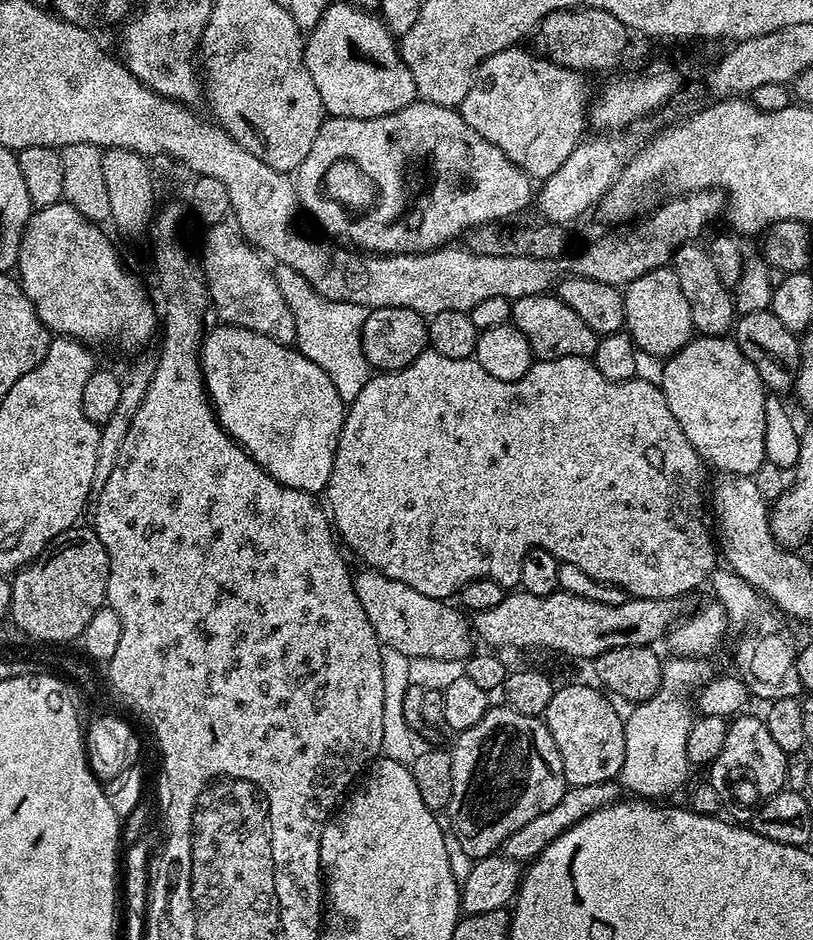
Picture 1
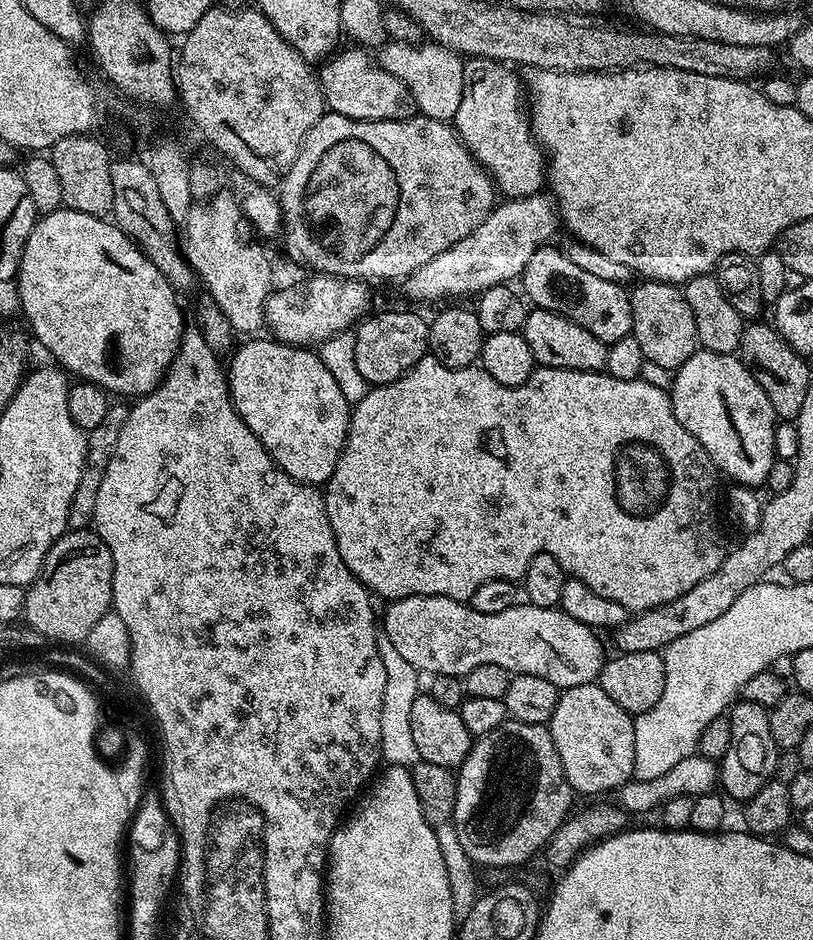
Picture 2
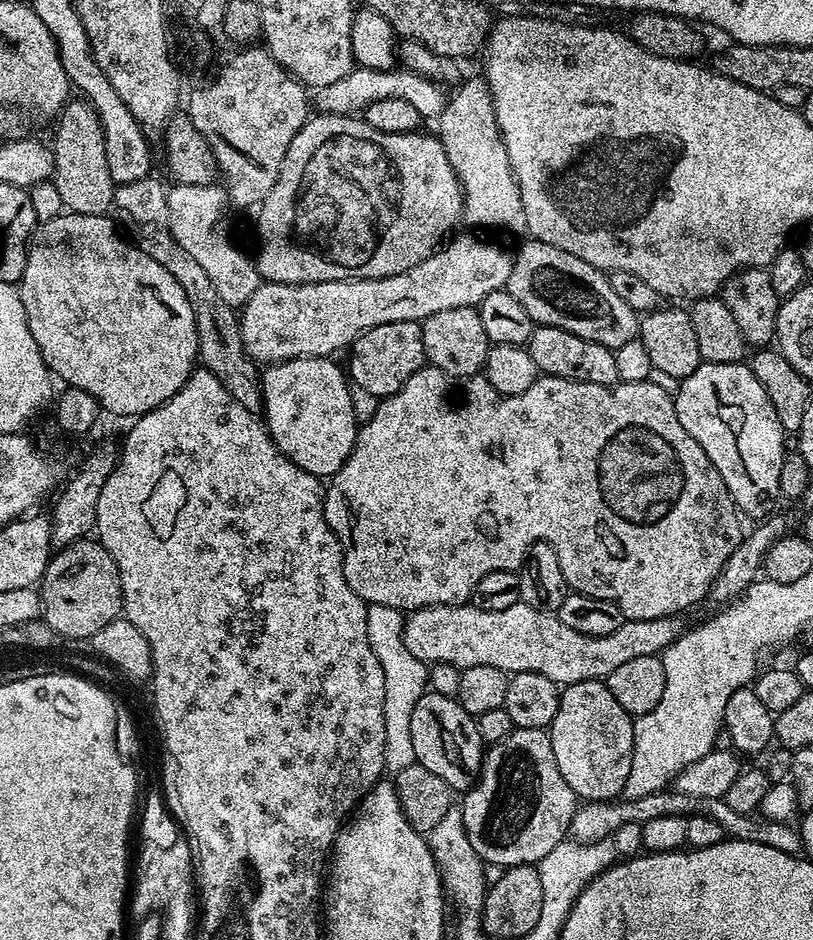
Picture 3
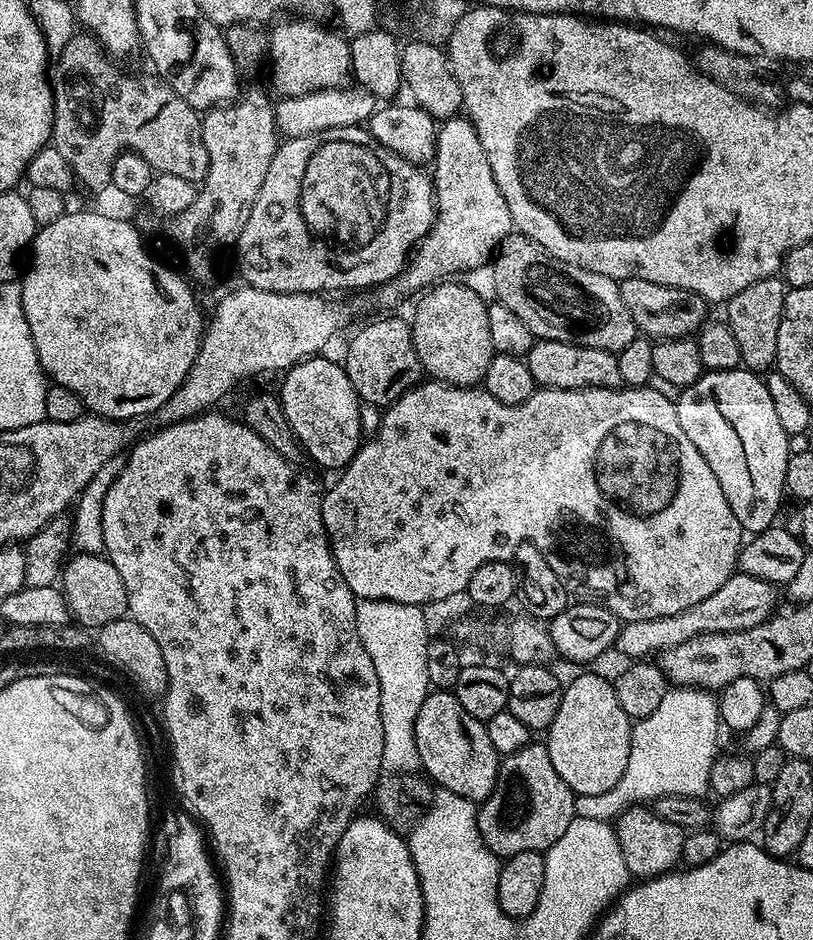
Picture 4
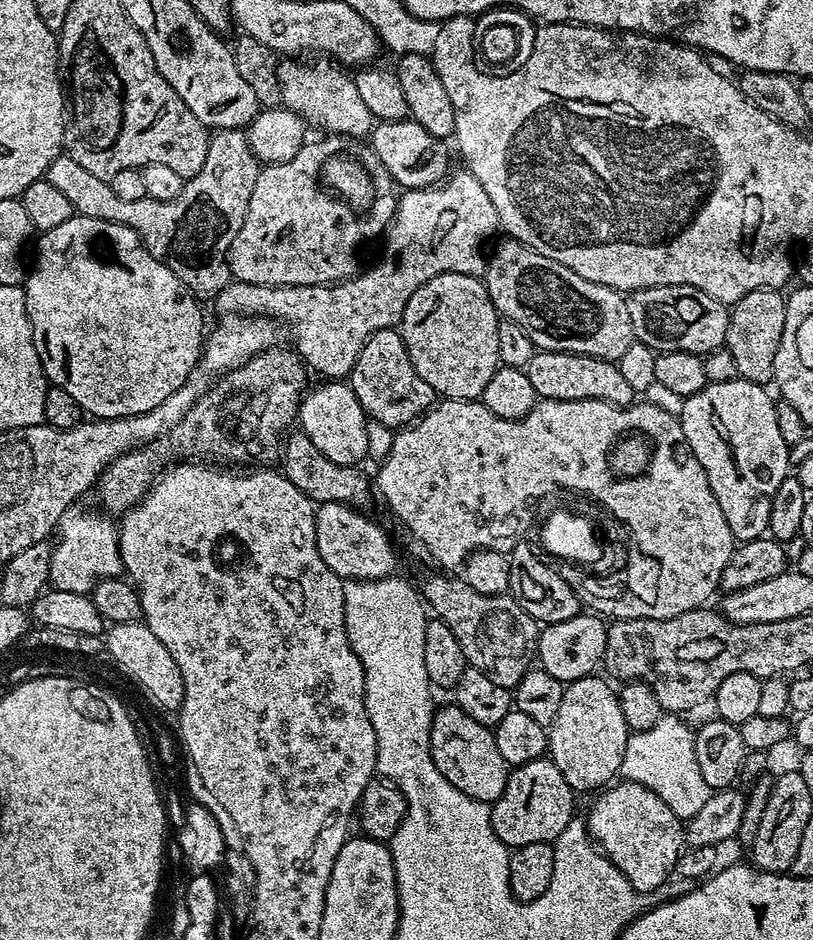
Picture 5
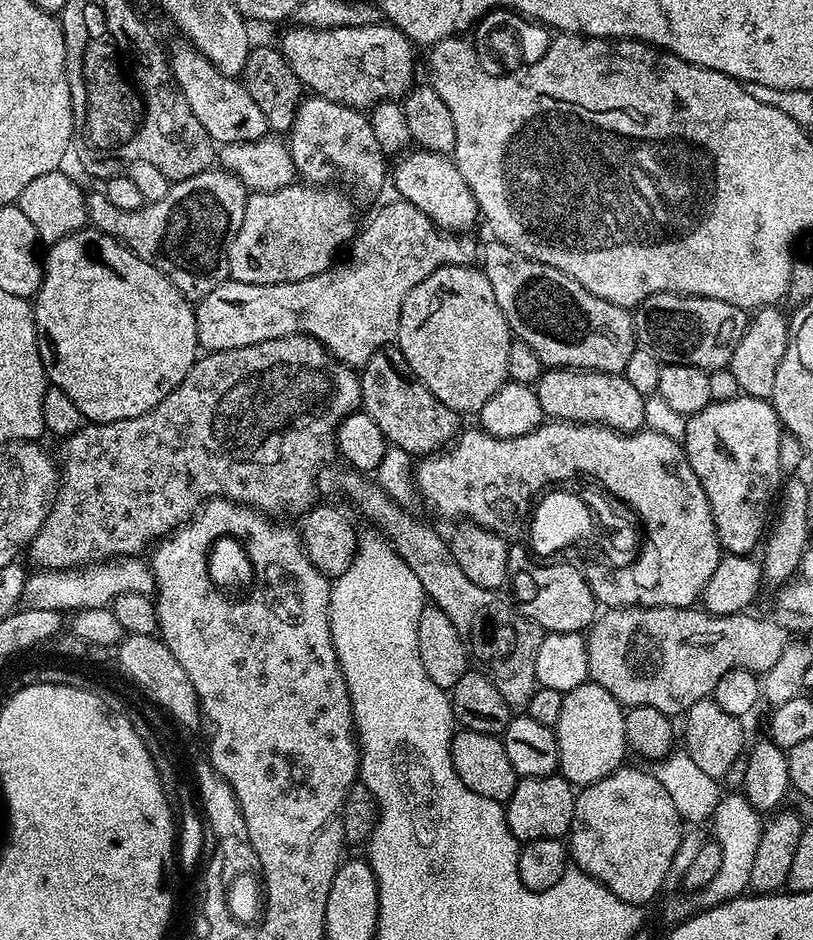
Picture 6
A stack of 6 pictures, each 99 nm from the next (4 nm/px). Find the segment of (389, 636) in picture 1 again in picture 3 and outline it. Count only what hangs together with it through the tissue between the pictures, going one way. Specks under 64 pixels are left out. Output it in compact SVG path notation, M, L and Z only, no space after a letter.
M523 602L509 606L506 610L478 610L472 603L439 604L426 606L416 612L407 613L404 621L404 641L406 650L414 654L414 658L431 666L434 664L452 664L461 670L470 666L498 666L498 670L507 672L533 672L550 678L556 684L567 686L582 682L580 676L590 676L596 680L596 672L600 672L600 637L593 636L584 640L586 634L578 634L578 630L570 630L560 621L559 615L548 610L532 608Z

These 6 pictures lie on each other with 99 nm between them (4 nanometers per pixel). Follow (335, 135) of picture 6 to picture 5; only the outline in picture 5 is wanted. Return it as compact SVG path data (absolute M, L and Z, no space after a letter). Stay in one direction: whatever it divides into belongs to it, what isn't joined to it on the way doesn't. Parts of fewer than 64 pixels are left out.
M284 58L277 63L276 73L280 83L283 107L298 114L305 125L321 128L321 133L364 138L374 127L370 106L362 102L358 86L351 75L347 76L341 65L328 58L316 58L313 64L303 64L300 58Z

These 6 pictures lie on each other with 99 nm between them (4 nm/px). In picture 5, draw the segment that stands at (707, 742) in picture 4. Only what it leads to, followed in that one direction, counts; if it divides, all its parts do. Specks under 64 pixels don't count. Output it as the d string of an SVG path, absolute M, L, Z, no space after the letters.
M665 714L650 730L632 732L626 742L626 754L622 754L620 776L630 782L638 782L646 786L681 821L687 822L710 799L714 789L706 786L706 778L702 778L702 770L698 770L696 757L696 738L693 729L683 724L681 717L676 714Z

